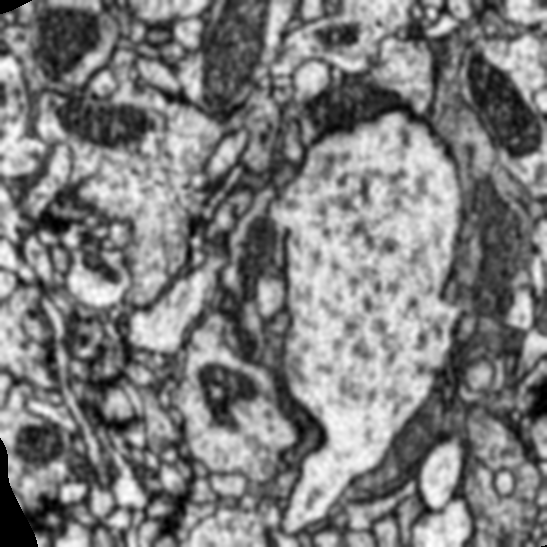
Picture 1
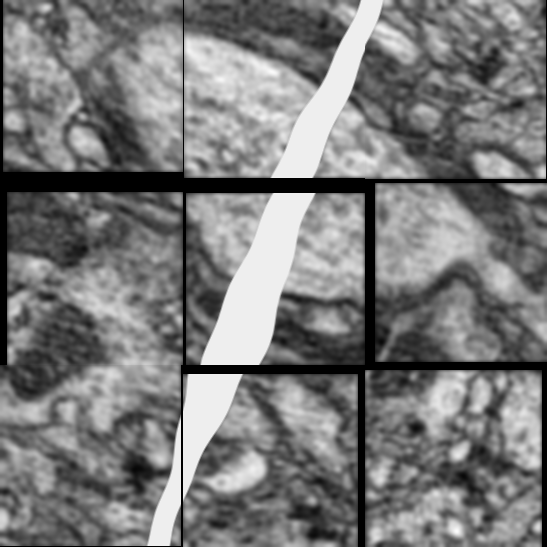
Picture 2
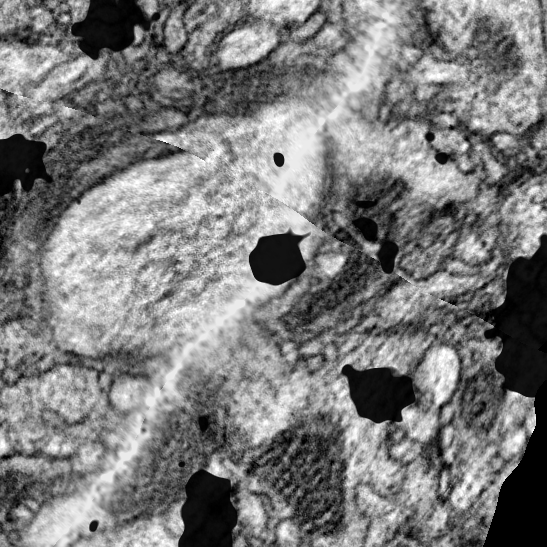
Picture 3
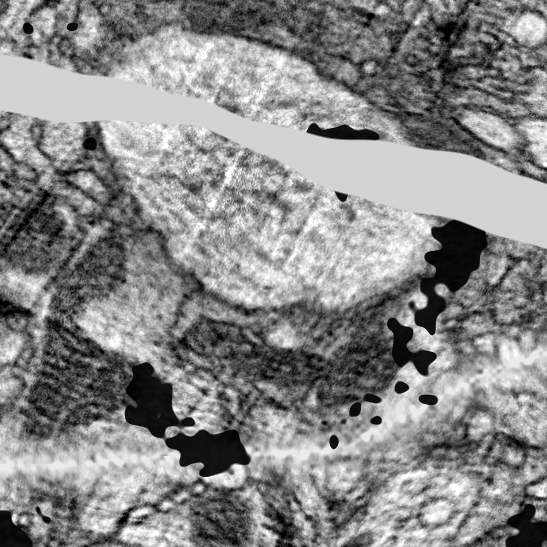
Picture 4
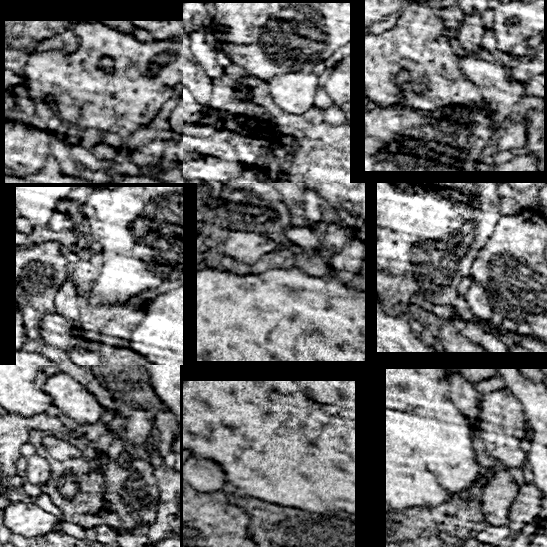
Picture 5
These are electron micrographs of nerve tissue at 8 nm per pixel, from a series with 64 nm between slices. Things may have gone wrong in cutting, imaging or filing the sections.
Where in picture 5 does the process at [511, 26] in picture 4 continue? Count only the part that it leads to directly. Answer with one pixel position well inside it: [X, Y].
[28, 519]

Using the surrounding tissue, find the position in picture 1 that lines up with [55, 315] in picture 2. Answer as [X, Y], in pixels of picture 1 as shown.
[153, 111]

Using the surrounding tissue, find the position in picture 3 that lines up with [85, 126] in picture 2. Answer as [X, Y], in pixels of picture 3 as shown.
[112, 383]

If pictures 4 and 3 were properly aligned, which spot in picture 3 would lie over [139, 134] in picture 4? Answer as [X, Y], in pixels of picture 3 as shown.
[92, 317]

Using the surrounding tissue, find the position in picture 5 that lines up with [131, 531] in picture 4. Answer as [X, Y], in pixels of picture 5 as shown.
[389, 7]

